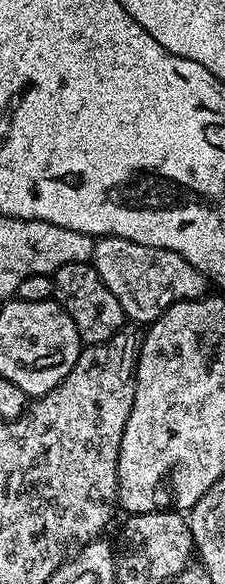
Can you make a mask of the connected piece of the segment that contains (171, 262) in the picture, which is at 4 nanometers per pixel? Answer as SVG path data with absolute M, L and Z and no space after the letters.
M100 237L94 242L92 258L94 270L104 279L104 285L120 299L120 307L127 318L139 326L149 326L172 303L207 296L208 278L188 259L160 247L144 247L144 243L132 243L132 239Z

